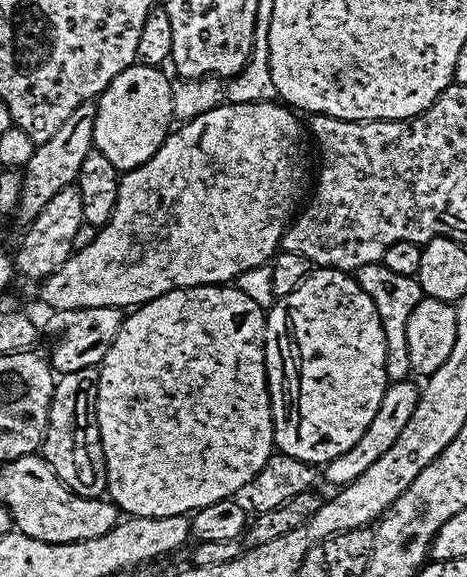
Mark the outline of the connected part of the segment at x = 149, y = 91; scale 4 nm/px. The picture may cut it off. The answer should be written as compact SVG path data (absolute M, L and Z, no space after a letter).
M144 64L128 66L119 72L119 76L115 76L115 80L111 80L109 87L96 99L97 119L93 129L93 144L95 149L103 152L103 156L107 156L107 160L111 160L111 164L115 164L118 172L141 166L160 148L165 135L170 133L169 121L173 122L175 118L172 110L173 82L163 71L156 66Z

